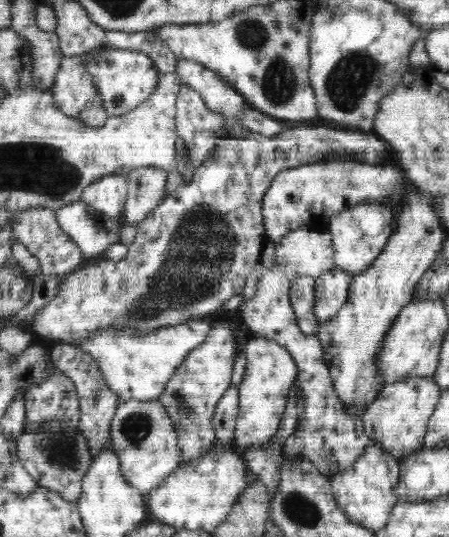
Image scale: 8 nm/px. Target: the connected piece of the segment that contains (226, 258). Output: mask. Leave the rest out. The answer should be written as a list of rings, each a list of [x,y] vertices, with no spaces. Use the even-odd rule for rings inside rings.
[[[319,120],[316,122],[303,122],[295,128],[285,129],[285,132],[276,134],[273,136],[260,135],[259,133],[251,133],[249,136],[243,138],[227,137],[219,141],[217,148],[212,150],[210,157],[203,161],[202,164],[197,167],[192,179],[188,183],[176,188],[172,193],[169,193],[164,200],[161,200],[159,204],[139,224],[136,224],[136,237],[135,240],[128,246],[127,256],[119,262],[111,262],[110,260],[100,261],[97,264],[91,264],[80,267],[79,269],[66,275],[65,280],[61,282],[59,286],[59,292],[57,296],[35,316],[35,322],[33,322],[32,332],[37,333],[41,338],[46,340],[53,340],[56,342],[75,343],[85,340],[85,338],[91,338],[94,334],[97,334],[99,330],[105,330],[109,326],[128,326],[130,330],[136,330],[137,332],[151,332],[157,330],[157,328],[177,326],[183,324],[189,319],[199,319],[199,316],[205,316],[205,314],[213,314],[217,312],[219,308],[223,307],[223,304],[230,298],[233,298],[239,291],[243,291],[245,278],[249,276],[249,273],[254,269],[260,256],[261,250],[264,248],[264,243],[267,242],[265,235],[265,228],[263,224],[263,215],[261,214],[262,200],[267,192],[267,188],[273,178],[288,168],[293,168],[304,164],[313,164],[321,162],[321,160],[327,160],[331,154],[345,154],[353,155],[353,159],[361,163],[369,163],[373,165],[381,165],[383,162],[383,156],[387,152],[387,146],[385,141],[375,135],[374,132],[365,133],[359,131],[359,129],[347,129],[341,126],[335,126],[335,124],[324,122]]]

